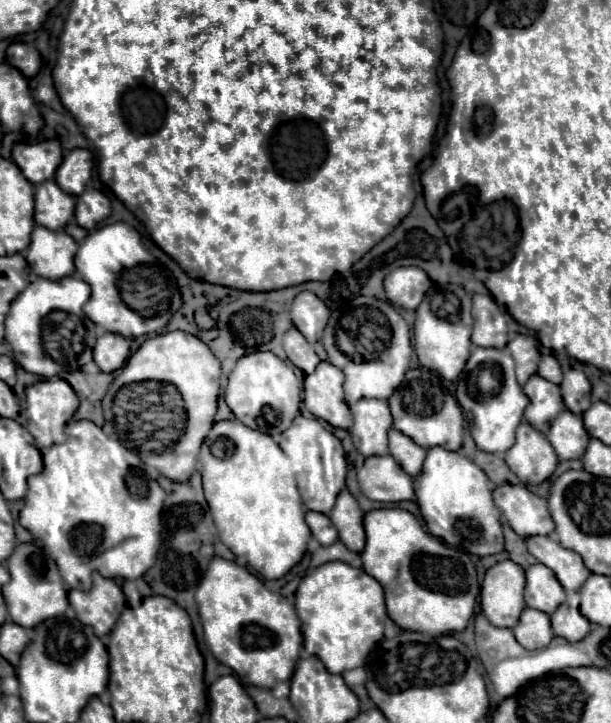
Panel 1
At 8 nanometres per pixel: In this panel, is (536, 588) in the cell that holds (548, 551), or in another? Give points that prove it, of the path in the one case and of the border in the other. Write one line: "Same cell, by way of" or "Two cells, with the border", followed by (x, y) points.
Two cells, with the border (537, 562), (543, 563), (543, 565), (550, 567), (555, 572), (555, 575), (557, 576), (559, 583), (561, 583), (563, 587)

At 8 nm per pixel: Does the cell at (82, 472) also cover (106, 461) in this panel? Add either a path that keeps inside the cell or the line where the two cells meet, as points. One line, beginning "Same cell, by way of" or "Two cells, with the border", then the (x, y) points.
Same cell, by way of (91, 461)

